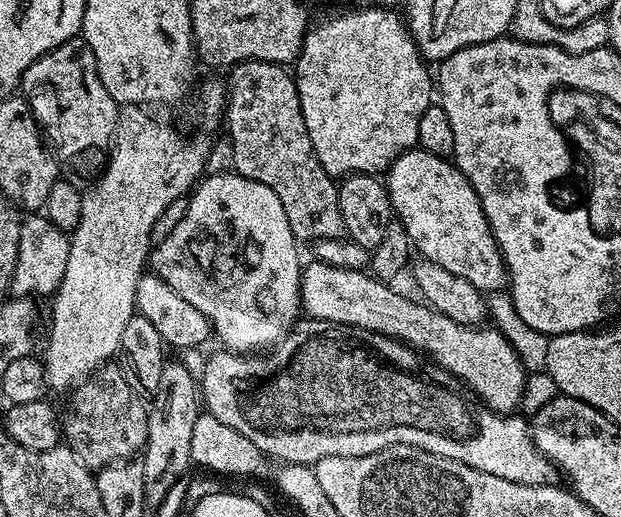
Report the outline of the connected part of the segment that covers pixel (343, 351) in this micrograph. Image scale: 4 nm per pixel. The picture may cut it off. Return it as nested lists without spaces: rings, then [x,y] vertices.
[[[311,318],[297,319],[290,331],[285,334],[277,344],[263,354],[245,354],[243,352],[230,352],[219,350],[207,357],[204,362],[204,371],[198,376],[198,387],[202,397],[203,407],[207,415],[226,422],[226,426],[238,430],[245,438],[250,438],[254,446],[265,456],[273,456],[284,464],[316,465],[322,458],[331,456],[365,456],[371,452],[377,452],[383,448],[389,448],[391,444],[409,444],[415,448],[426,450],[430,454],[438,454],[442,458],[454,458],[466,466],[474,466],[474,470],[482,470],[486,474],[494,474],[494,478],[506,478],[510,482],[519,484],[556,484],[558,469],[552,461],[548,460],[532,441],[532,429],[529,421],[520,414],[501,414],[492,411],[483,400],[479,399],[475,392],[457,376],[451,376],[447,370],[440,368],[431,360],[425,358],[414,348],[409,348],[402,341],[392,336],[383,336],[377,332],[371,332],[365,328],[355,328],[349,324],[335,324],[325,320]]]

